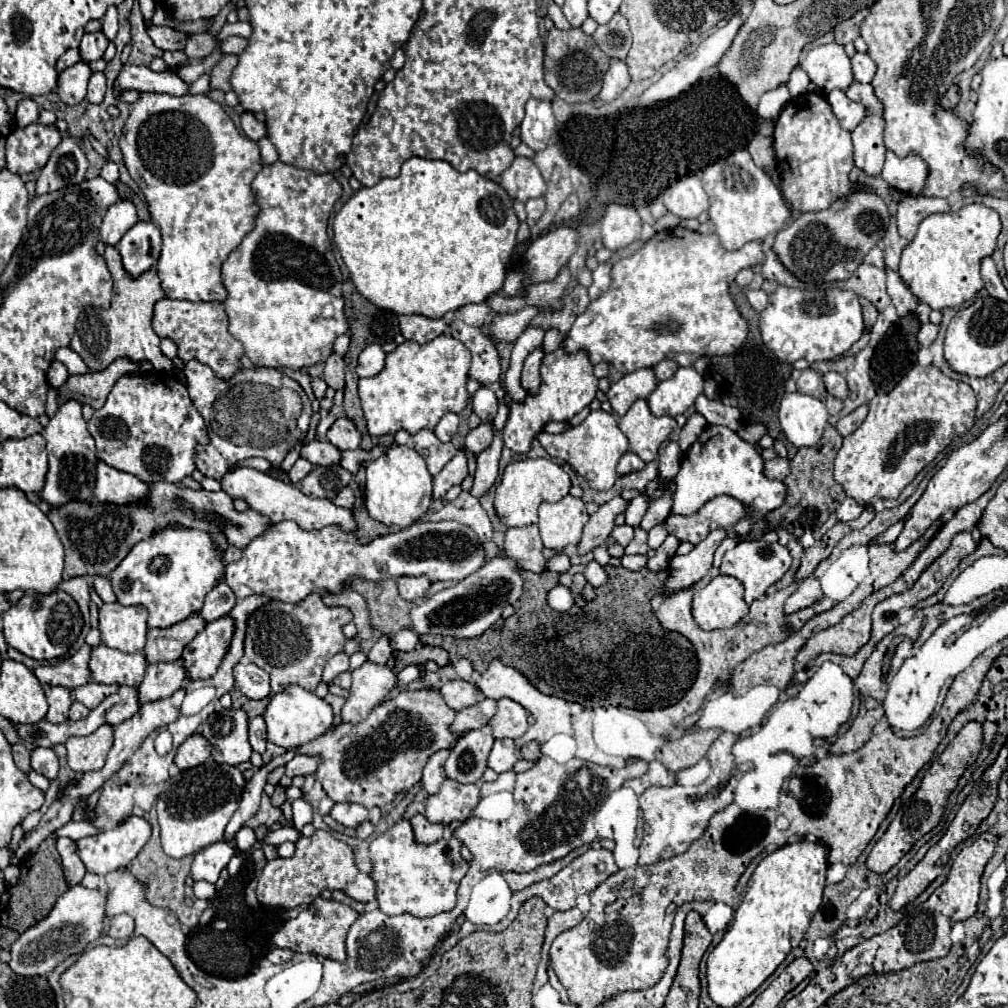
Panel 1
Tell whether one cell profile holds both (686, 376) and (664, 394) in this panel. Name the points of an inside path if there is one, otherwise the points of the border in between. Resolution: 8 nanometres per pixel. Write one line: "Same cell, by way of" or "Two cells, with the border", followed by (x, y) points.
Same cell, by way of (676, 387)

